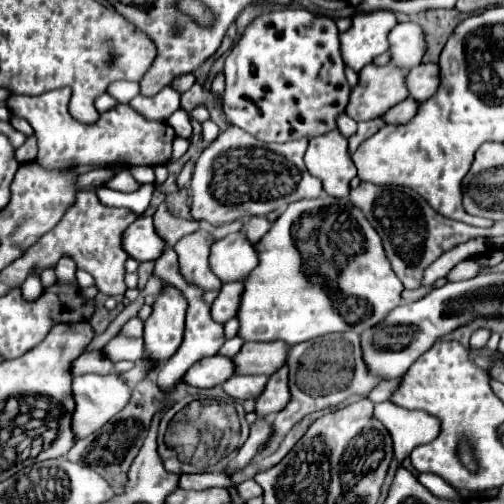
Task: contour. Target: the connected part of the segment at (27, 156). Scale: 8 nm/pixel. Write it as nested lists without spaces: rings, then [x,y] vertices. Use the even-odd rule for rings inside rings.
[[[35,138],[31,140],[31,146],[21,146],[15,150],[15,158],[19,164],[27,164],[27,162],[33,162],[37,156],[37,142]]]

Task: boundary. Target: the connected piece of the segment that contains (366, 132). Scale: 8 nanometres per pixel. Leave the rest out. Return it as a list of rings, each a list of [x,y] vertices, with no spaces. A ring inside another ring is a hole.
[[[377,118],[377,120],[371,120],[371,122],[361,122],[359,124],[359,128],[357,128],[357,132],[349,138],[349,152],[351,152],[351,156],[355,154],[355,148],[361,144],[361,142],[365,142],[369,136],[373,136],[377,130],[381,130],[385,126],[385,122],[381,122],[381,118]]]

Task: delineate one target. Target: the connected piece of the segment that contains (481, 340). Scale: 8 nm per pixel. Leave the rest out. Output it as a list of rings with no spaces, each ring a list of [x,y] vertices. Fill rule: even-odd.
[[[479,328],[479,330],[475,330],[475,332],[471,334],[471,346],[475,346],[475,348],[485,346],[487,340],[489,340],[489,336],[491,336],[491,330],[487,330],[487,328]]]

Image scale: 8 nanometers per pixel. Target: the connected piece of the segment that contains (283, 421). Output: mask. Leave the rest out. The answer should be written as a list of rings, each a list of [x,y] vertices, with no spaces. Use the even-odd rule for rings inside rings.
[[[341,332],[341,334],[327,334],[321,338],[315,338],[311,342],[297,344],[289,348],[289,392],[291,392],[291,402],[285,406],[285,410],[271,414],[269,420],[273,424],[273,438],[271,442],[261,450],[259,456],[269,456],[277,450],[279,442],[285,438],[285,434],[303,420],[307,414],[325,410],[331,406],[337,406],[339,402],[347,400],[353,394],[367,394],[379,380],[373,378],[363,360],[361,360],[361,346],[359,338],[353,332]]]

